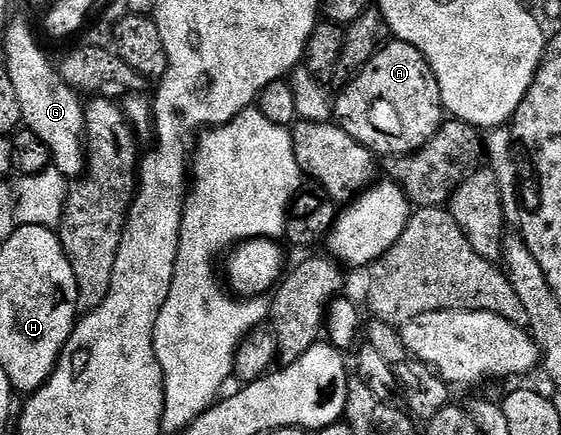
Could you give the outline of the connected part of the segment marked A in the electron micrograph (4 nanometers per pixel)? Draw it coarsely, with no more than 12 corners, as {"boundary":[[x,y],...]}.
{"boundary":[[396,39],[336,96],[336,124],[404,157],[443,124],[428,59]]}

